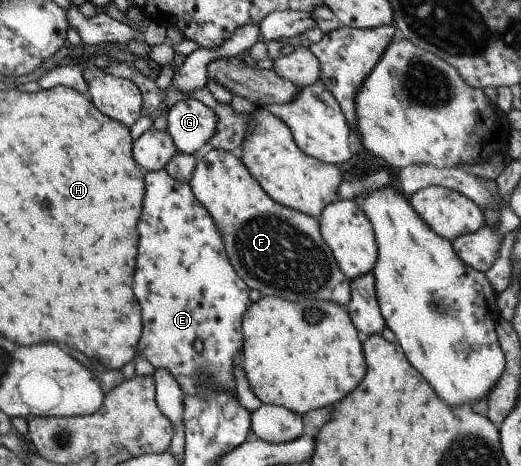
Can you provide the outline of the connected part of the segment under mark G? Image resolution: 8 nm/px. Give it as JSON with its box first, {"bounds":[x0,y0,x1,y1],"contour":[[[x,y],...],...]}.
{"bounds":[166,96,218,155],"contour":[[[191,96],[176,101],[166,114],[166,132],[179,153],[193,155],[218,125],[214,111]]]}

